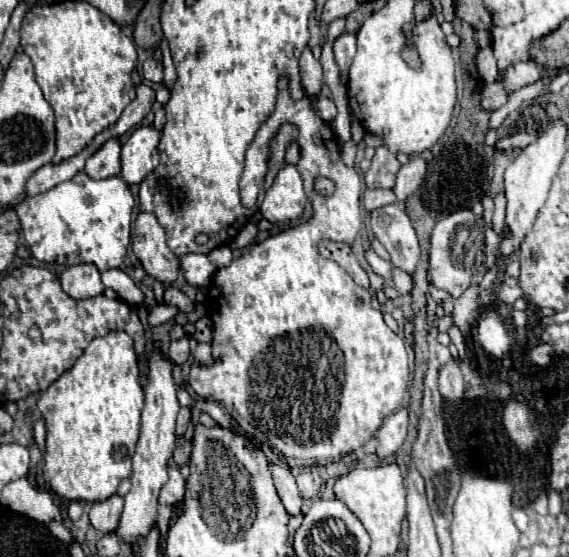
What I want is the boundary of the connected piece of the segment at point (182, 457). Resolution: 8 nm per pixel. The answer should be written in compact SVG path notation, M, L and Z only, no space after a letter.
M185 437L177 439L177 447L175 447L175 453L173 453L173 459L175 459L175 463L179 467L189 461L189 457L191 457L191 445L193 443L189 439L185 439Z

